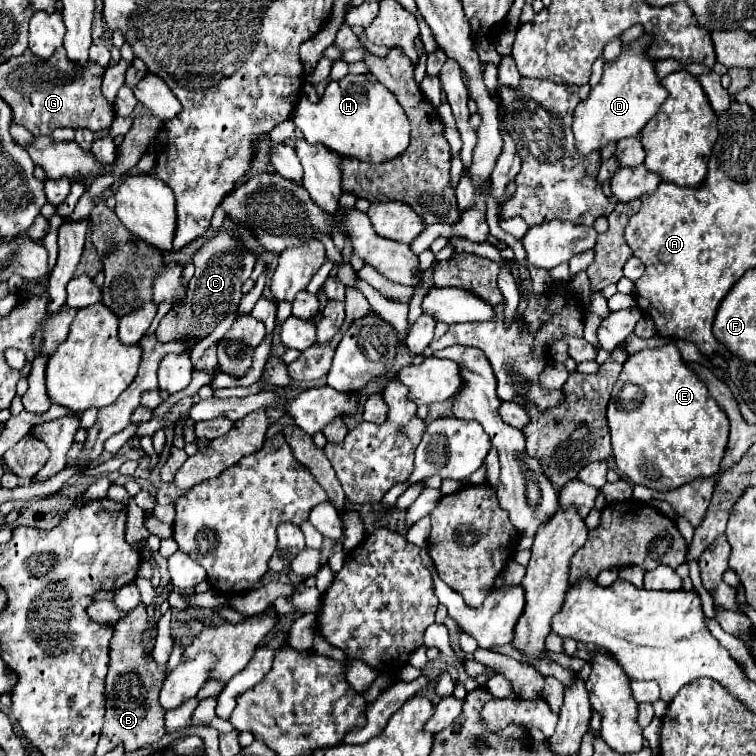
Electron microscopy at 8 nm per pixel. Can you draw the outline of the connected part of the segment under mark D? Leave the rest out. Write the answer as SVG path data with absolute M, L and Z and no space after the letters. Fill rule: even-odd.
M643 35L641 39L631 43L629 49L623 49L621 57L615 63L603 67L603 77L597 87L591 89L589 97L577 105L573 135L579 155L589 155L607 147L609 143L639 135L649 119L659 111L661 103L667 99L667 91L661 87L655 75L653 61L645 55L647 45L649 37Z

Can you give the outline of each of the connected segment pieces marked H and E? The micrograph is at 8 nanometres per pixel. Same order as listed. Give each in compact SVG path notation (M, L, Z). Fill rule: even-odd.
M371 73L345 75L339 81L329 81L323 97L317 103L303 97L293 109L291 119L309 143L321 143L343 157L359 161L383 163L401 155L409 145L409 119L403 107Z
M673 343L659 349L643 349L625 361L611 391L607 421L617 467L635 485L645 485L655 491L673 491L699 477L713 477L719 473L729 439L729 419L709 395L705 383L681 359Z

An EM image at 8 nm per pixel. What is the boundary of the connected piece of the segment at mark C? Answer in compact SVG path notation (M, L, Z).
M217 233L215 237L207 239L205 245L193 255L195 275L189 281L187 297L183 303L175 305L159 323L155 337L159 341L179 341L189 337L189 341L201 341L205 339L215 327L233 311L237 311L237 305L241 301L241 285L245 279L251 277L251 271L255 267L255 255L249 253L241 243L233 241L229 233Z

